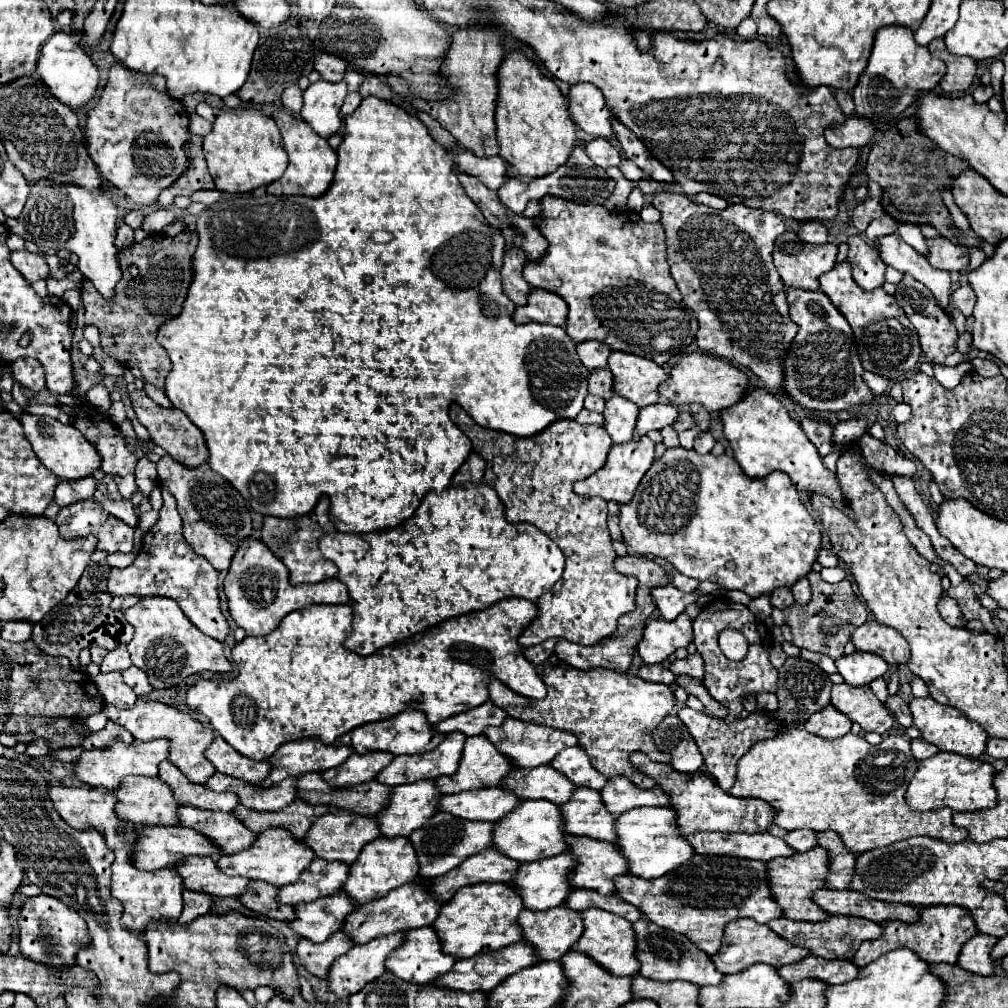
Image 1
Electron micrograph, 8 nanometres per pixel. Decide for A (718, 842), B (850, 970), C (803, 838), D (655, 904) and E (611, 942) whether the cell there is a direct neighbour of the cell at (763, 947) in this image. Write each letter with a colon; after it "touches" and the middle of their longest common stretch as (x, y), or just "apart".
A: apart
B: touches (793, 962)
C: apart
D: touches (725, 928)
E: apart

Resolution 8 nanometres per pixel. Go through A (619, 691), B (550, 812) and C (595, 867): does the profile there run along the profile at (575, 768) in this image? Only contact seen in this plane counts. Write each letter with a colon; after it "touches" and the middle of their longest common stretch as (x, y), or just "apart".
A: touches (590, 761)
B: apart
C: apart

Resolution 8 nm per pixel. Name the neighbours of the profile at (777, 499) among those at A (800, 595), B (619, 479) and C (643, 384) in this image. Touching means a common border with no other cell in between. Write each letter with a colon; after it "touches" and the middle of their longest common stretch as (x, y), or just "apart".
A: touches (796, 581)
B: touches (638, 484)
C: apart

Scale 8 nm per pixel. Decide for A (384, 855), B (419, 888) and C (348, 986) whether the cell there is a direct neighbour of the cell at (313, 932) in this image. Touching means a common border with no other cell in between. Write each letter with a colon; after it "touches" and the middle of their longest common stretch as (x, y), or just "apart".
A: touches (348, 896)
B: touches (347, 916)
C: apart

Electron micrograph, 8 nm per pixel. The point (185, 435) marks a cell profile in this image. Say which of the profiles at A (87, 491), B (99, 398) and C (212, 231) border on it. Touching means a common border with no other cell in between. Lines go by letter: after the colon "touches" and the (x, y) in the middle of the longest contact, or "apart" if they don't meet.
A: apart
B: apart
C: touches (197, 427)

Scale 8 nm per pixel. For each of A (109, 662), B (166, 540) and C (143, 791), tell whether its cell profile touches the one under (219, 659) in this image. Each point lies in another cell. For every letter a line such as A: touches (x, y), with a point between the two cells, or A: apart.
A: touches (128, 654)
B: touches (184, 615)
C: apart

